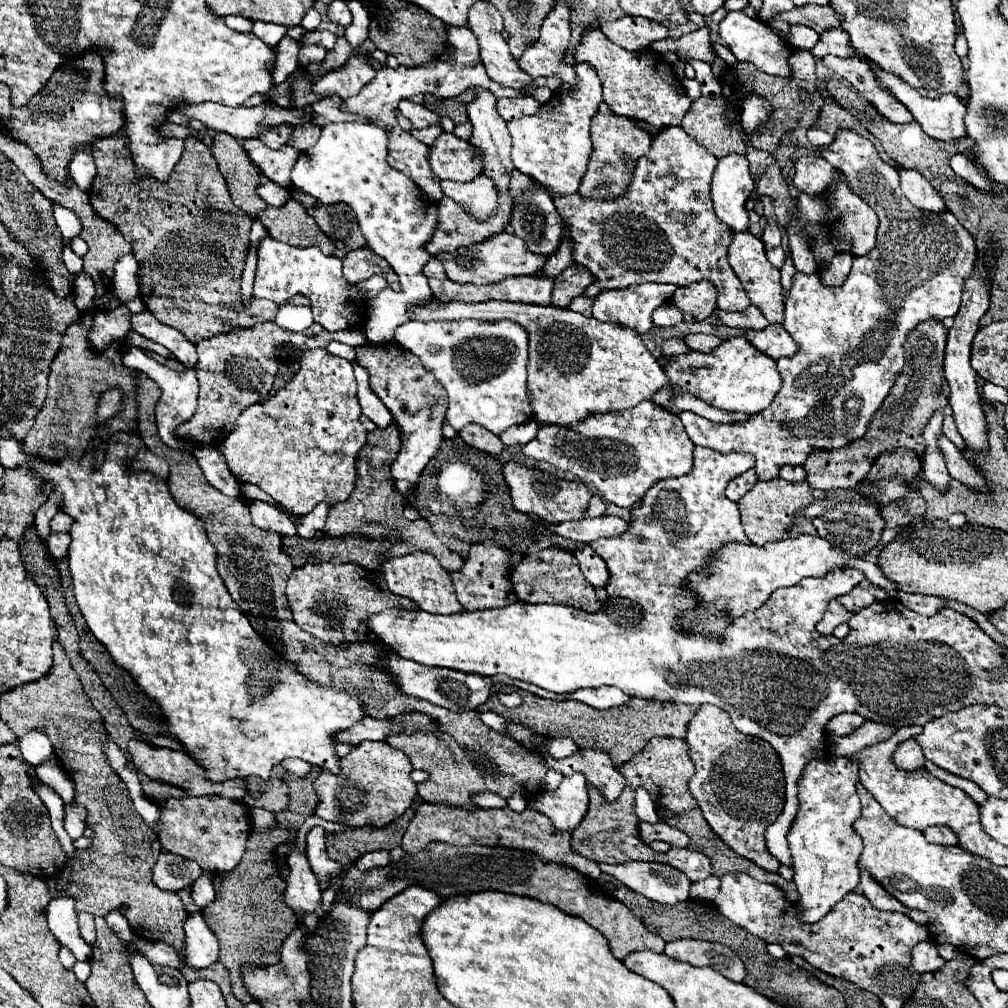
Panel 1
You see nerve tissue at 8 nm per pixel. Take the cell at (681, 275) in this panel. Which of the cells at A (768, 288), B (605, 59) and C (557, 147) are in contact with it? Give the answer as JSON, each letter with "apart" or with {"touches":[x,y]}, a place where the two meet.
{"A":{"touches":[735,273]},"B":{"touches":[670,126]},"C":{"touches":[561,193]}}

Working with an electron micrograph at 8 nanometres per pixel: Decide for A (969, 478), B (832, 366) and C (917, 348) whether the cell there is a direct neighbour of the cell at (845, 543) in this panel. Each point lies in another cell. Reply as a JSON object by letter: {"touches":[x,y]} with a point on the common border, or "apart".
{"A":"apart","B":{"touches":[768,479]},"C":{"touches":[828,489]}}

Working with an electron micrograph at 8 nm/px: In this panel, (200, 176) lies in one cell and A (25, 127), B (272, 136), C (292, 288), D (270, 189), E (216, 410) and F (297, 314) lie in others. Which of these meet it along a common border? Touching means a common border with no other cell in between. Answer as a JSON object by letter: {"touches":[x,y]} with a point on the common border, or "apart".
{"A":{"touches":[100,139]},"B":"apart","C":{"touches":[267,299]},"D":"apart","E":{"touches":[234,329]},"F":{"touches":[276,312]}}

